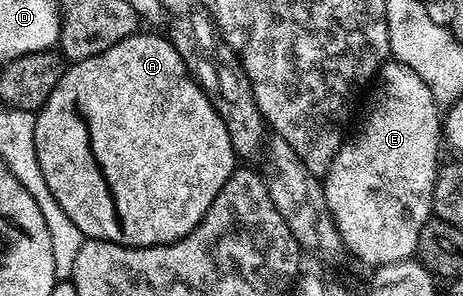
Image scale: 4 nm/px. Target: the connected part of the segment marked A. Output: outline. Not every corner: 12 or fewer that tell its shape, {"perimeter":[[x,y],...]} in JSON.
{"perimeter":[[166,36],[68,64],[37,163],[84,238],[192,233],[237,168]]}

